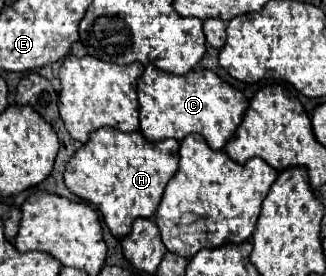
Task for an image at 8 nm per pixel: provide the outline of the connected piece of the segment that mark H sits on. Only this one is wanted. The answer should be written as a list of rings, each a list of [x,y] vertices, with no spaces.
[[[110,126],[98,128],[90,140],[68,160],[64,170],[66,188],[96,206],[106,226],[118,238],[126,236],[136,218],[152,218],[162,198],[166,182],[178,168],[178,148],[174,140],[146,142],[142,134],[122,132]]]

